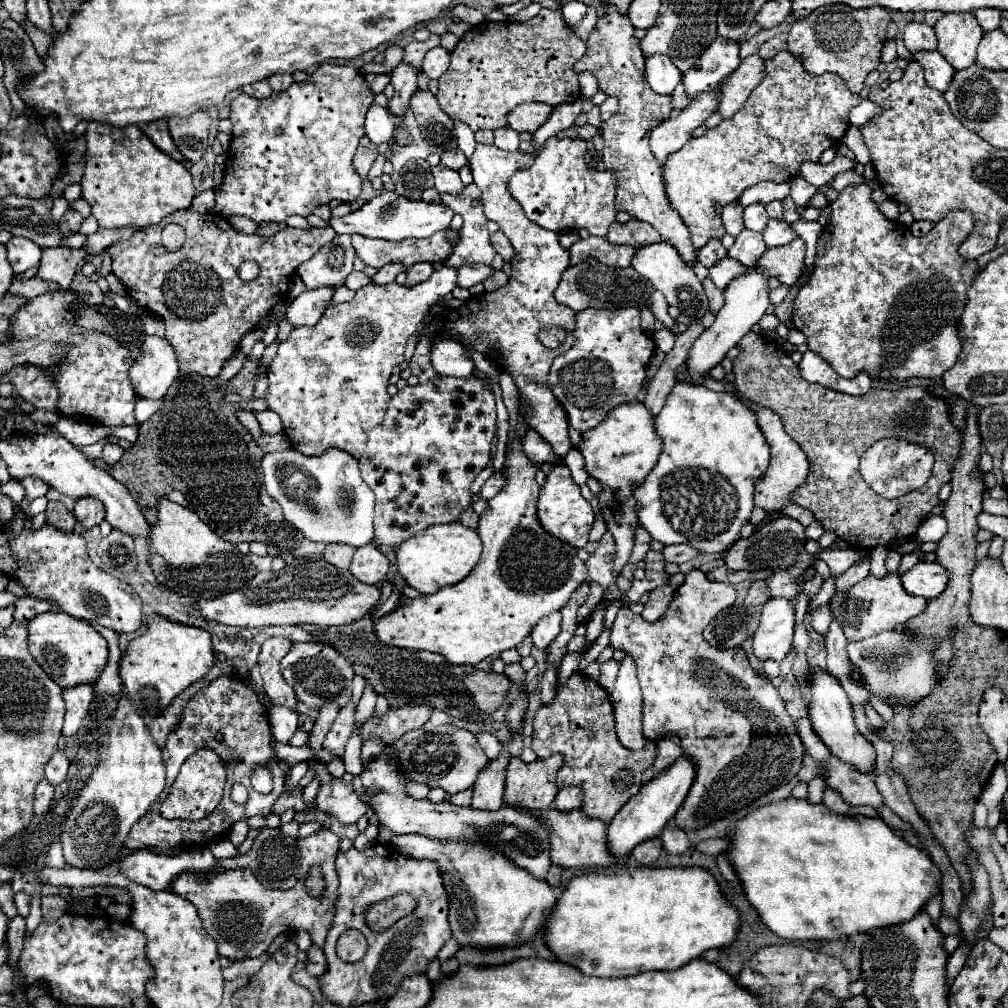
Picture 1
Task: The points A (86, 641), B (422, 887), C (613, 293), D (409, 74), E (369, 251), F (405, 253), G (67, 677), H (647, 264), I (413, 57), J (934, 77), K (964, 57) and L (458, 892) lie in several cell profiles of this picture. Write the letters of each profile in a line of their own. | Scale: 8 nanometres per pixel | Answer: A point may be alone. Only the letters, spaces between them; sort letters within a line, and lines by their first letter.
A G
B
C
D
E F
H
I
J
K
L

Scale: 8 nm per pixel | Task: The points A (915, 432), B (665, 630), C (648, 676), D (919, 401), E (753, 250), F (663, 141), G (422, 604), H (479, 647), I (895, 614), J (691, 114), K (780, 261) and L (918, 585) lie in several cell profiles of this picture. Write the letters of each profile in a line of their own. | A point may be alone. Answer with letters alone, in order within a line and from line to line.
A D
B C
E
F J
G H
I
K
L

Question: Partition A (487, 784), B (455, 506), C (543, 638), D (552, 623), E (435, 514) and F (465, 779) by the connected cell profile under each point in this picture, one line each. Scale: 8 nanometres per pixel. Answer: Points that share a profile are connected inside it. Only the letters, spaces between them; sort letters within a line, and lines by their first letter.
A
B E
C D
F

